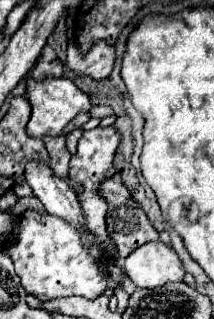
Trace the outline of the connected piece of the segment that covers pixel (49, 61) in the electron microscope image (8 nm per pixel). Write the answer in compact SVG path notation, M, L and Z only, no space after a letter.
M45 45L43 51L41 51L41 55L39 55L37 61L35 61L35 67L29 71L29 75L31 75L35 81L45 79L47 75L51 75L51 77L61 77L61 75L63 75L63 63L61 63L59 57L55 55L55 51L53 51L49 45Z

